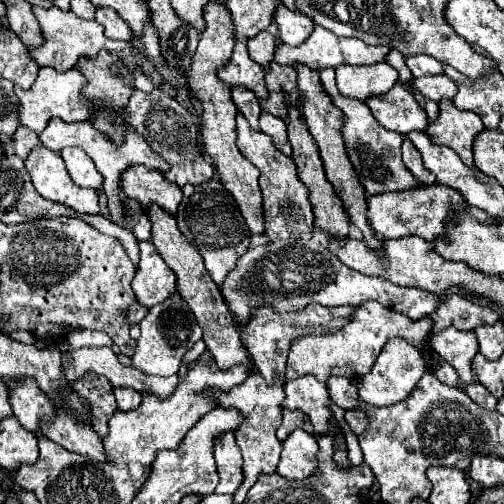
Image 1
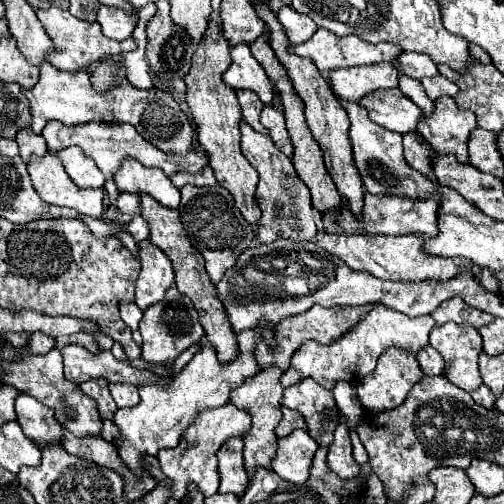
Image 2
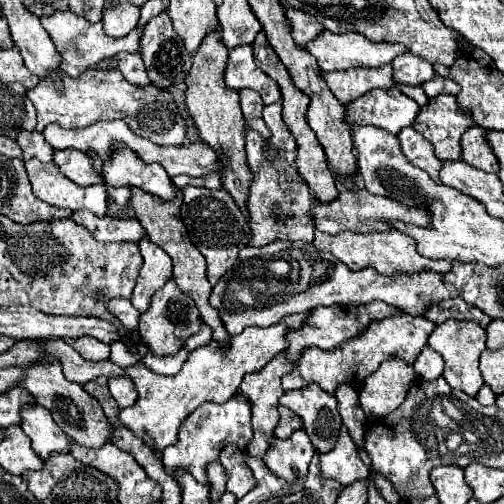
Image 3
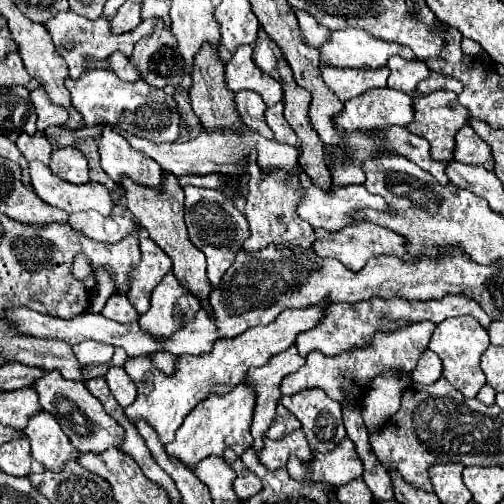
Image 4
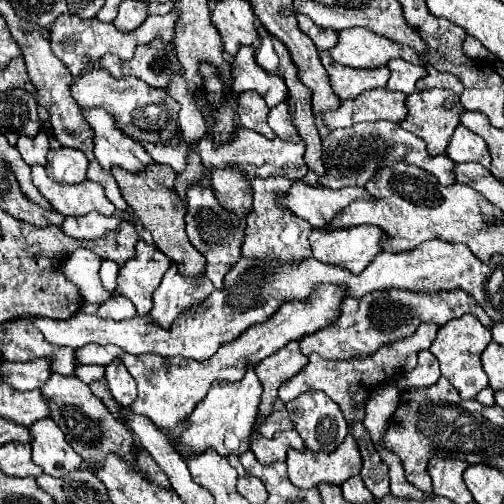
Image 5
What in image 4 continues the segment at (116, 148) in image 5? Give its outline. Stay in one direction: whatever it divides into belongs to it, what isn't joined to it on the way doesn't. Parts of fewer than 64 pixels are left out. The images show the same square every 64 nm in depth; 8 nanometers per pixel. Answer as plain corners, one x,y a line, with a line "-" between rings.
100,124
102,134
96,140
100,166
114,180
120,182
120,176
128,176
144,186
160,186
162,184
162,168
146,154
134,150
130,142
118,134
110,124

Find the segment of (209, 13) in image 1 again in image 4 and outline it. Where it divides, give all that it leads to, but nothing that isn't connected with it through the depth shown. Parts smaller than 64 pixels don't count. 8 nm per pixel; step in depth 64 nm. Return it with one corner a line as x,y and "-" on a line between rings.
204,46
194,60
194,72
192,72
192,88
190,88
190,102
194,108
194,114
200,118
204,130
212,132
212,130
220,130
220,128
228,128
228,130
238,130
242,126
242,120
236,112
236,104
234,104
234,94
228,90
226,82
224,82
224,64
220,60
220,56
216,52
212,52
210,46

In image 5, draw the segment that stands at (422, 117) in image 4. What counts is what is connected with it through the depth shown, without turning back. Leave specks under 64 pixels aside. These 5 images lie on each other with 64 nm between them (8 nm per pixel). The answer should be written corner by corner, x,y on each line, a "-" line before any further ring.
440,88
414,92
414,94
406,96
406,108
408,108
408,116
400,122
400,126
406,128
408,132
420,136
426,142
426,150
430,156
446,154
448,140
450,140
454,128
460,124
460,110
464,110
458,96
452,90
440,90

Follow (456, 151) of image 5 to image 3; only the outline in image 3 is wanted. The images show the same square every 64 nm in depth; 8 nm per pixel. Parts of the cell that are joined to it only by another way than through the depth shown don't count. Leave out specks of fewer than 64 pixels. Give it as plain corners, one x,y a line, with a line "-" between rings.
478,126
468,128
460,142
462,142
460,158
466,164
470,164
474,168
480,168
484,172
494,172
494,174
500,170
498,168
498,160
496,160
492,148
484,140
484,130
482,128
478,128

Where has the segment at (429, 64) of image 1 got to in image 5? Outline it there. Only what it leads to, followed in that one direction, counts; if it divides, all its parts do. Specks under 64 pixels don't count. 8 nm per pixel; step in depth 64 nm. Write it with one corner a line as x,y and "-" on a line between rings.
402,58
390,60
388,68
390,68
390,80
386,84
386,90
394,90
394,92
412,94
416,90
416,80
426,76
424,66
410,64
410,62
402,60

